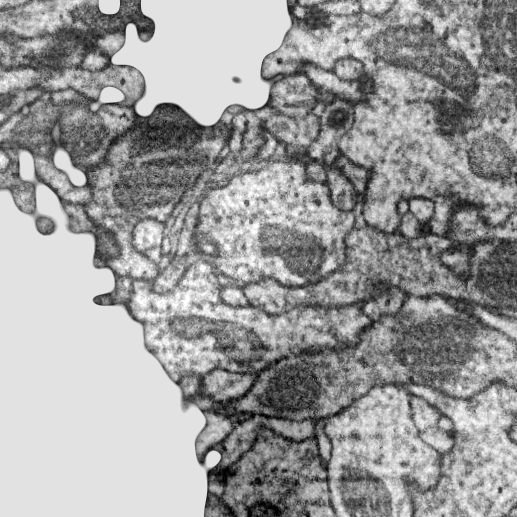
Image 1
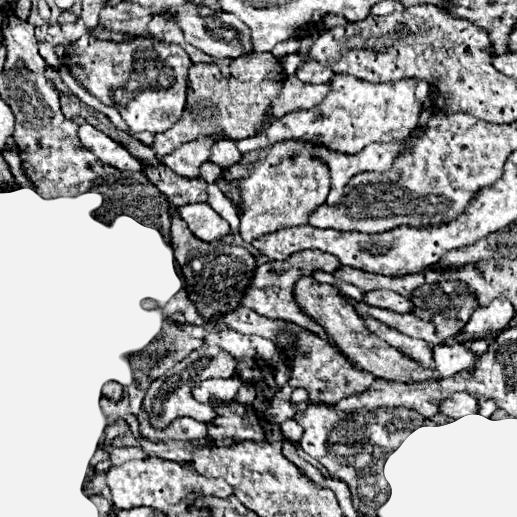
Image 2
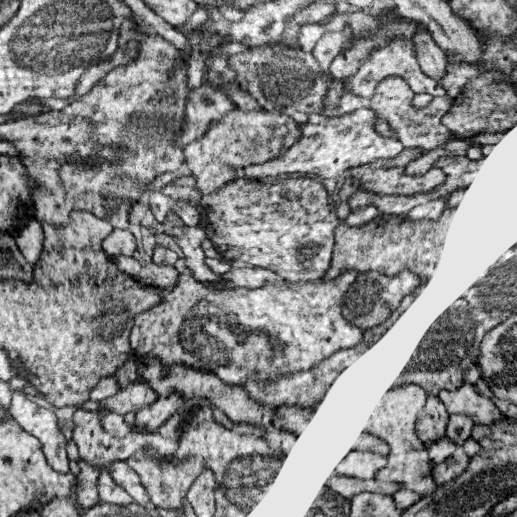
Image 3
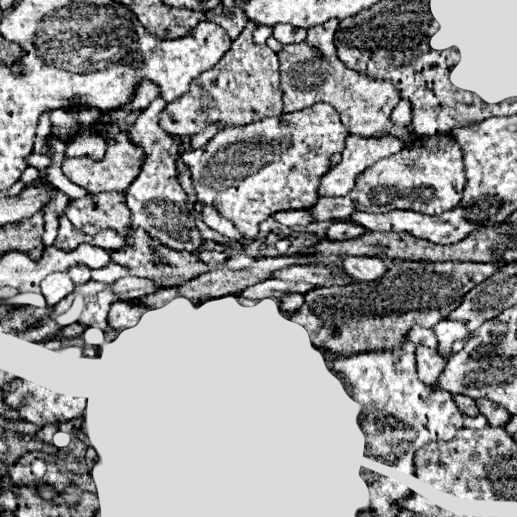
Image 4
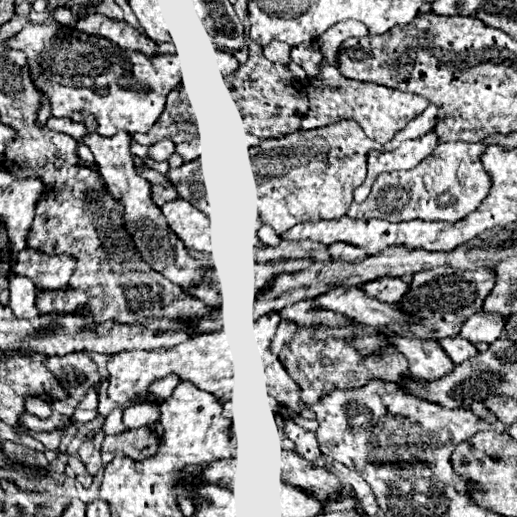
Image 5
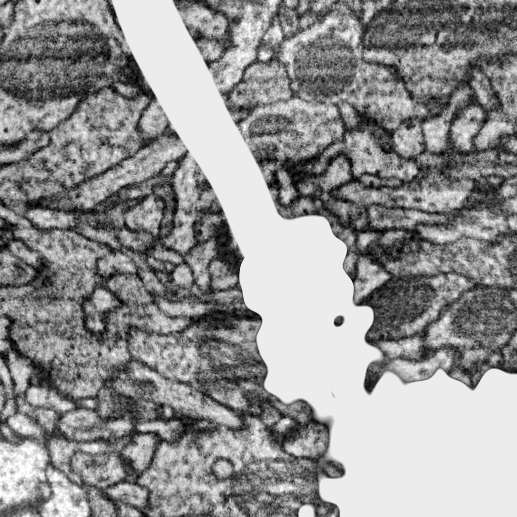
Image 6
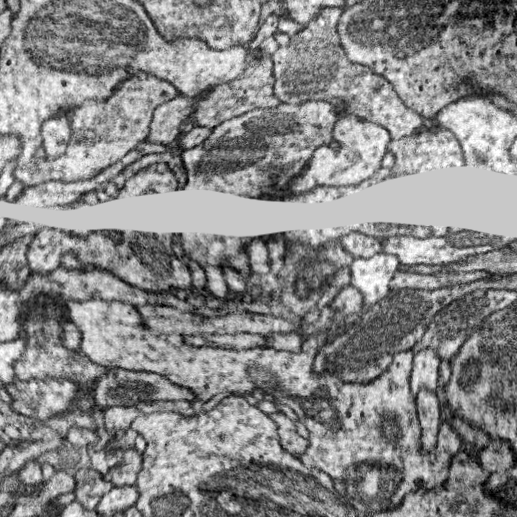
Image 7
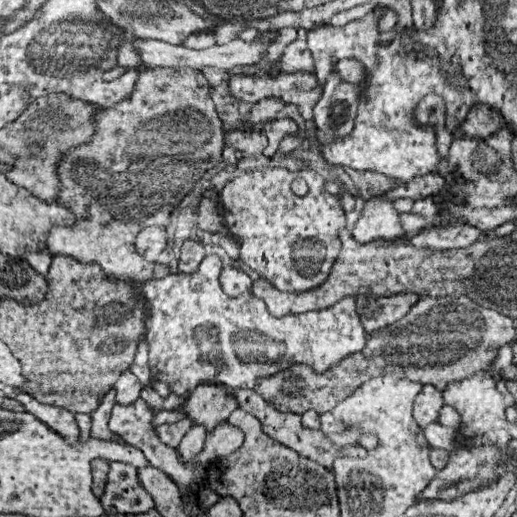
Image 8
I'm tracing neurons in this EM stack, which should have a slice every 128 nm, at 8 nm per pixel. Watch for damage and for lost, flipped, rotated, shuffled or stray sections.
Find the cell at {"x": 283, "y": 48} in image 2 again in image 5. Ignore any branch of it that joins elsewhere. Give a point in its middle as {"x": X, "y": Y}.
{"x": 278, "y": 52}

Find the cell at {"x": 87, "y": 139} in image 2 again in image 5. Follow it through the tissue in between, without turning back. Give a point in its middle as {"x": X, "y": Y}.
{"x": 112, "y": 156}

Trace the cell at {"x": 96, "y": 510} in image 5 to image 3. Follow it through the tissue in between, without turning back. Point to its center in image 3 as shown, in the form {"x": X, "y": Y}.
{"x": 150, "y": 419}

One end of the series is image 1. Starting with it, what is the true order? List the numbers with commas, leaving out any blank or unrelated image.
1, 8, 3, 6, 7, 4, 5, 2

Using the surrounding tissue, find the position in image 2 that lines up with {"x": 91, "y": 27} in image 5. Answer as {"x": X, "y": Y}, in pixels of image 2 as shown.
{"x": 101, "y": 24}

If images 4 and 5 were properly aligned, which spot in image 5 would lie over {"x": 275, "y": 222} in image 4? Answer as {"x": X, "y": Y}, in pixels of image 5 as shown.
{"x": 300, "y": 231}

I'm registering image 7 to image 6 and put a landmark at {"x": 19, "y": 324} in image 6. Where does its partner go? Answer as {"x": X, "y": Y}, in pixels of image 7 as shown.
{"x": 3, "y": 340}

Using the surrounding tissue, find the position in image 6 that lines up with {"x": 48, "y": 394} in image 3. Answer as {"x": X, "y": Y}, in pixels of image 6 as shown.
{"x": 48, "y": 398}

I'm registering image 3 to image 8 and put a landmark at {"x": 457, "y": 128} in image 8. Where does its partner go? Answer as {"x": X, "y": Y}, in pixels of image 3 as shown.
{"x": 448, "y": 112}

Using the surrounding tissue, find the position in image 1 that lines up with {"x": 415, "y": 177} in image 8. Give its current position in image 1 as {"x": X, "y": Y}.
{"x": 418, "y": 172}

